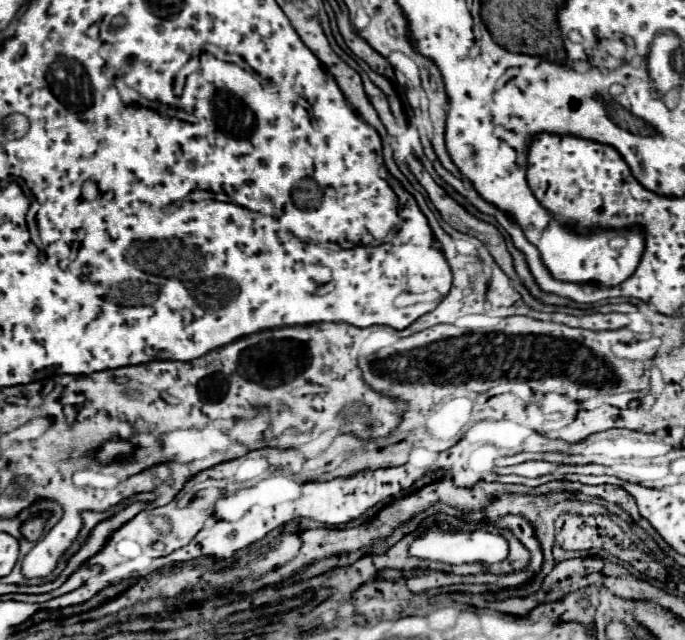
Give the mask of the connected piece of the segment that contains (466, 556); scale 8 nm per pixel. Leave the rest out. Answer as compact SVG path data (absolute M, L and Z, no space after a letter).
M433 526L429 532L415 538L409 552L411 552L411 556L437 560L437 562L445 562L445 564L451 564L451 566L471 564L471 562L495 564L495 562L503 562L509 556L509 546L507 546L507 540L501 534L479 532L479 530L477 532L449 532L449 530L443 530L439 526Z

